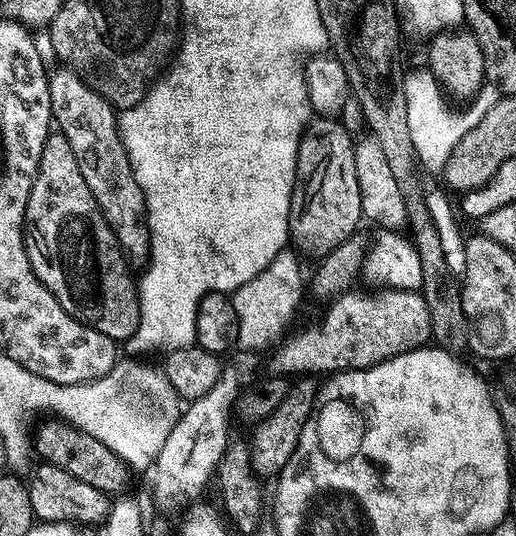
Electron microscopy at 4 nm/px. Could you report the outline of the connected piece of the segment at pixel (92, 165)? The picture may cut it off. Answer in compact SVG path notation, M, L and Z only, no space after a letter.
M71 65L61 66L61 70L53 69L50 74L55 125L59 133L64 134L75 148L86 182L92 189L105 220L116 234L116 241L120 243L121 250L133 263L147 263L148 254L152 250L148 208L142 188L138 188L131 156L124 147L124 137L120 134L117 107L109 102L91 81L83 82L79 78L81 75Z

